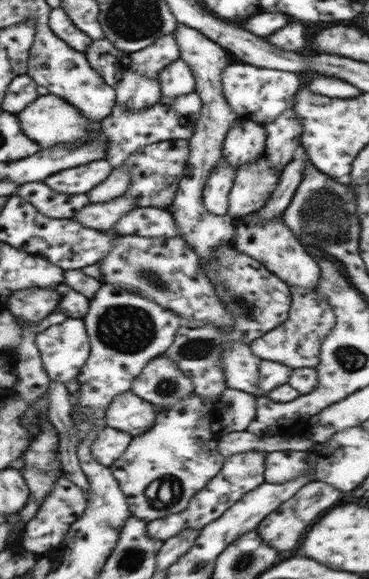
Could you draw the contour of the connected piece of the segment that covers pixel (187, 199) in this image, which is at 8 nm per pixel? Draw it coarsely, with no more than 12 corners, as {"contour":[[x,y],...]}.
{"contour":[[178,23],[179,58],[203,105],[172,213],[202,266],[235,248],[236,220],[202,200],[231,124],[222,71],[235,59]]}

